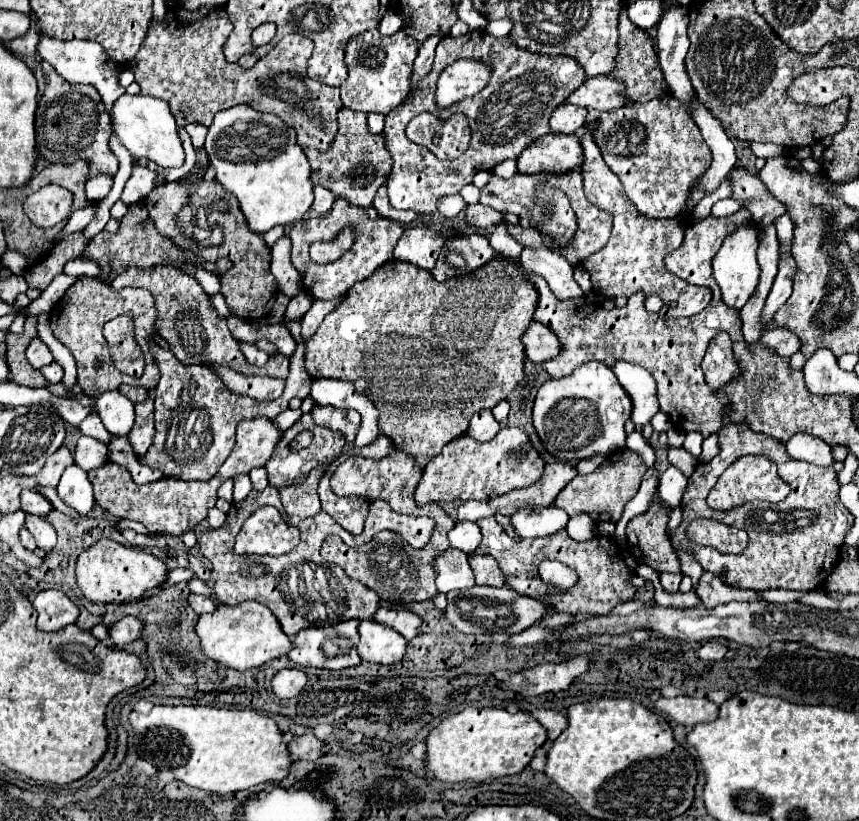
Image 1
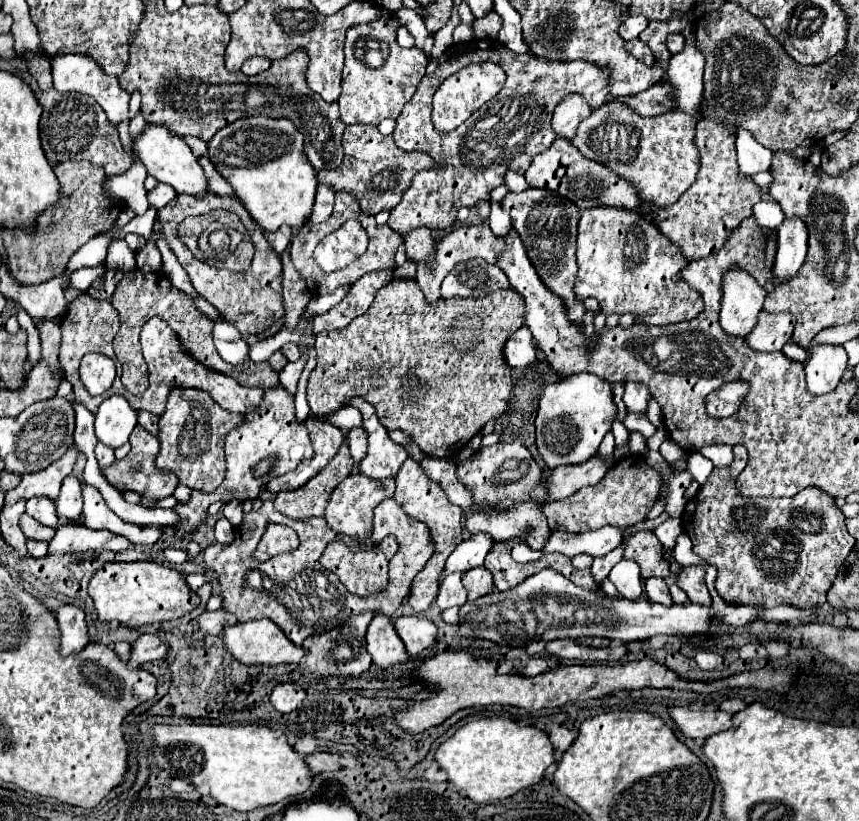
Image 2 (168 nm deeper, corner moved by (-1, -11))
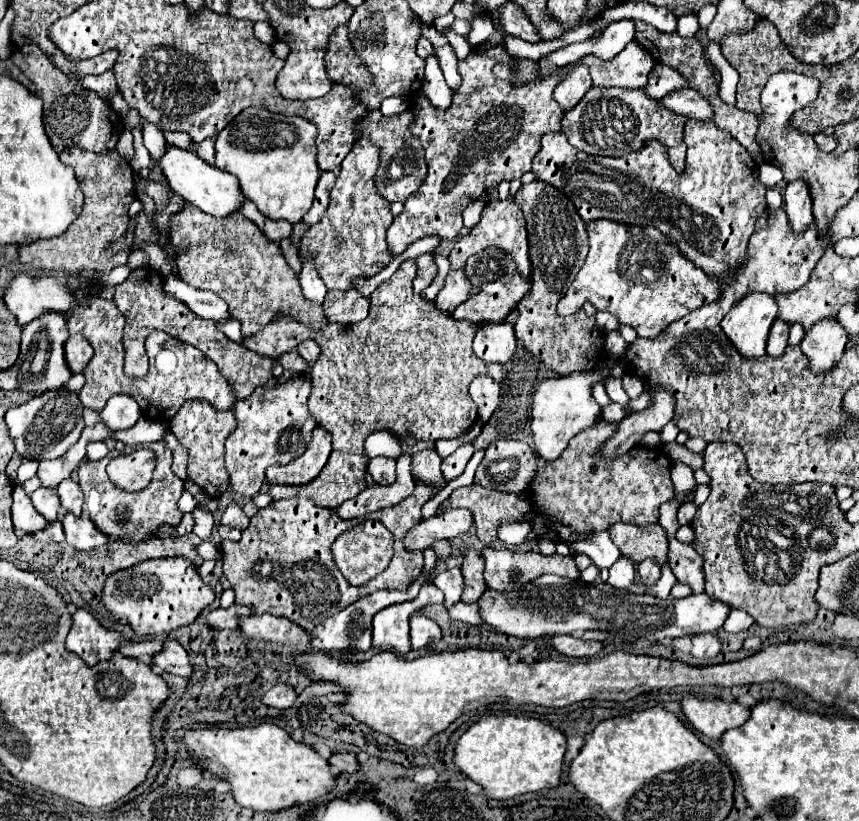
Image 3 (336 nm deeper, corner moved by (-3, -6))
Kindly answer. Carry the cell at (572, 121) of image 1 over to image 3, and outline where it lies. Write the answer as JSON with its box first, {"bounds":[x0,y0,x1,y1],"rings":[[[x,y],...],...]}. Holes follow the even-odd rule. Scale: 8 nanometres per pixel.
{"bounds":[553,62,591,110],"rings":[[[575,62],[573,68],[565,74],[565,78],[555,86],[553,98],[557,100],[557,104],[563,110],[567,110],[567,108],[571,108],[571,104],[577,104],[579,98],[583,98],[587,88],[591,88],[589,68],[585,64]]]}

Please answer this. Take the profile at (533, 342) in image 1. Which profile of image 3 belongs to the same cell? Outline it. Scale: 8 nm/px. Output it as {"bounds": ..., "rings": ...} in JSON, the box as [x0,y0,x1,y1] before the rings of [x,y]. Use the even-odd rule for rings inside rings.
{"bounds":[473,322,517,364],"rings":[[[481,322],[477,324],[477,334],[473,338],[473,352],[487,362],[505,364],[517,348],[513,324],[509,322]]]}

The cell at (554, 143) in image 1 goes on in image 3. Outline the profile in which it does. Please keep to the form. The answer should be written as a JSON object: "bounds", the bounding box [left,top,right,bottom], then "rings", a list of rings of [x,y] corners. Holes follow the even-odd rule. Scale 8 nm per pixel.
{"bounds":[533,120,767,282],"rings":[[[689,120],[685,124],[683,142],[687,144],[687,168],[675,172],[667,158],[667,148],[659,140],[649,140],[641,150],[629,152],[621,158],[607,156],[587,156],[585,152],[573,148],[563,132],[549,132],[541,138],[541,150],[533,160],[533,172],[539,180],[553,184],[575,204],[583,222],[607,218],[631,226],[655,226],[661,230],[695,266],[705,270],[705,274],[715,276],[723,282],[735,274],[747,262],[747,242],[755,228],[757,216],[767,208],[765,204],[765,184],[759,180],[759,166],[751,160],[749,152],[725,130],[717,128],[713,120]]]}

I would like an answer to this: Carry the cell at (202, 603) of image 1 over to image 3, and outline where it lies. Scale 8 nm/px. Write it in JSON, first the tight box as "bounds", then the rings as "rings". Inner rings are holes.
{"bounds":[207,604,253,630],"rings":[[[233,604],[229,608],[215,608],[215,610],[211,610],[207,614],[207,622],[213,628],[229,628],[229,630],[235,630],[239,626],[239,618],[241,616],[249,616],[249,614],[253,614],[251,608]]]}

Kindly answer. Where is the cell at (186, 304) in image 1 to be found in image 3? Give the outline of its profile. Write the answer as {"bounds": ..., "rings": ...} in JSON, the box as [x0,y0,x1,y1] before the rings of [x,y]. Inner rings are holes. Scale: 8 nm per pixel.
{"bounds":[113,268,273,400],"rings":[[[139,268],[139,270],[133,270],[131,276],[115,288],[113,300],[127,318],[127,324],[123,330],[125,332],[123,344],[125,344],[125,372],[127,372],[127,376],[143,378],[147,374],[145,340],[151,330],[165,330],[171,338],[175,338],[179,342],[183,340],[185,344],[199,348],[209,360],[213,360],[217,364],[221,376],[233,386],[237,400],[247,398],[259,384],[267,384],[267,380],[271,378],[271,366],[273,366],[271,358],[259,356],[255,352],[249,352],[245,346],[231,342],[225,334],[221,334],[215,328],[215,322],[195,316],[189,308],[183,308],[183,304],[179,304],[179,300],[175,300],[173,296],[163,296],[161,280],[163,278],[157,270]]]}

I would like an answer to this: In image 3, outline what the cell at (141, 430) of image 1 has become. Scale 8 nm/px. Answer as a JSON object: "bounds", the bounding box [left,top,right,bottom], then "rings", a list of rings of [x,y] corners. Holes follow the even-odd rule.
{"bounds":[79,442,185,544],"rings":[[[163,442],[149,444],[147,448],[151,448],[157,454],[157,468],[153,472],[151,484],[141,492],[127,494],[107,478],[105,466],[111,460],[111,456],[97,460],[97,462],[87,460],[79,466],[79,486],[85,494],[83,512],[87,512],[91,522],[109,538],[115,536],[123,542],[137,544],[137,542],[147,540],[149,536],[155,536],[159,532],[159,526],[167,524],[175,528],[183,518],[181,510],[177,508],[177,500],[181,498],[185,484],[171,472],[171,450]]]}

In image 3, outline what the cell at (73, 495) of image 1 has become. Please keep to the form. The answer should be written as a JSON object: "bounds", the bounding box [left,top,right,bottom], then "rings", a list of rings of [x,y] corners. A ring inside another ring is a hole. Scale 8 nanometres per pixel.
{"bounds":[57,478,83,516],"rings":[[[71,478],[63,480],[59,486],[57,486],[57,494],[61,498],[61,506],[67,508],[71,514],[75,516],[81,516],[81,506],[83,506],[83,492],[79,488],[77,482],[73,482]]]}

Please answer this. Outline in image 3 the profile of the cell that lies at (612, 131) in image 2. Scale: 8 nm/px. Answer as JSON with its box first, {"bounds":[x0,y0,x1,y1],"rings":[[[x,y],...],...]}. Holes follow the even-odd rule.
{"bounds":[561,86,687,172],"rings":[[[591,86],[577,106],[567,110],[561,118],[561,132],[567,140],[587,154],[599,156],[625,156],[631,148],[641,148],[647,140],[663,140],[669,148],[669,162],[677,172],[685,168],[685,146],[683,146],[683,126],[687,118],[669,112],[659,100],[647,96],[643,88],[599,88]]]}

